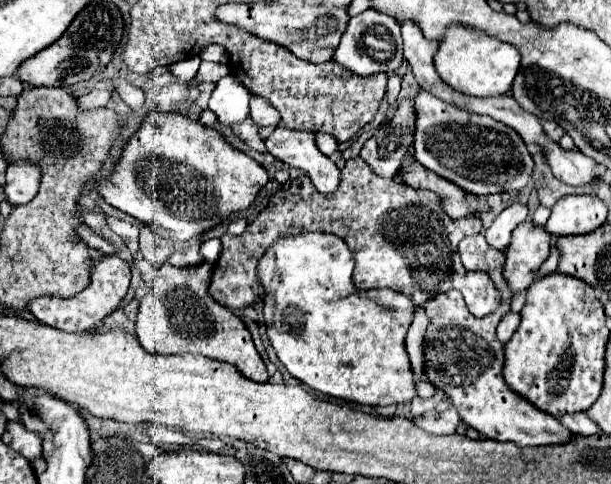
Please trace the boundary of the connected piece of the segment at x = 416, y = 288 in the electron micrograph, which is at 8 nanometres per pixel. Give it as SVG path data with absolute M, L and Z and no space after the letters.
M361 157L347 159L343 171L341 171L341 185L337 193L321 195L307 175L299 175L291 181L291 187L283 191L283 197L277 205L267 205L253 223L247 225L243 235L231 237L223 235L223 251L213 267L213 277L209 285L209 295L219 301L221 305L243 309L251 307L255 301L263 301L263 289L257 283L257 261L267 251L267 247L275 241L275 237L281 235L297 235L305 231L325 231L335 233L343 237L353 255L355 255L355 273L353 281L359 289L393 289L397 293L407 295L415 305L425 305L431 297L435 297L441 291L457 289L463 293L463 299L469 307L469 311L475 317L491 315L501 305L501 295L493 283L493 279L483 271L467 271L461 265L457 245L467 235L477 235L481 231L481 219L475 215L469 215L465 219L451 219L441 207L441 199L437 193L427 189L413 189L409 185L395 185L391 179L381 179L367 169L367 163Z

